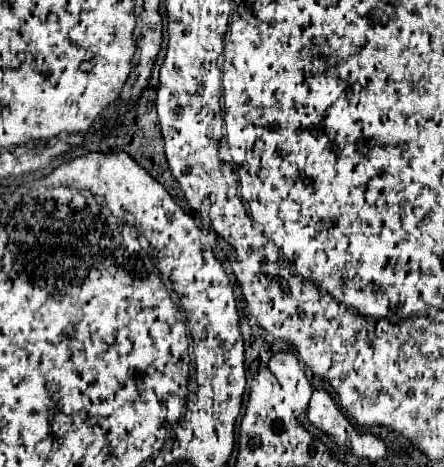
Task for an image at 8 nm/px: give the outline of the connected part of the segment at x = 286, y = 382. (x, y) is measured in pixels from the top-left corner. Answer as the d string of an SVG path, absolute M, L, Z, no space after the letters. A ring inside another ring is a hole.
M276 353L276 355L272 355L268 367L274 373L274 377L280 381L282 391L284 391L294 415L296 417L306 415L314 389L308 383L308 379L300 367L300 361L292 353Z

